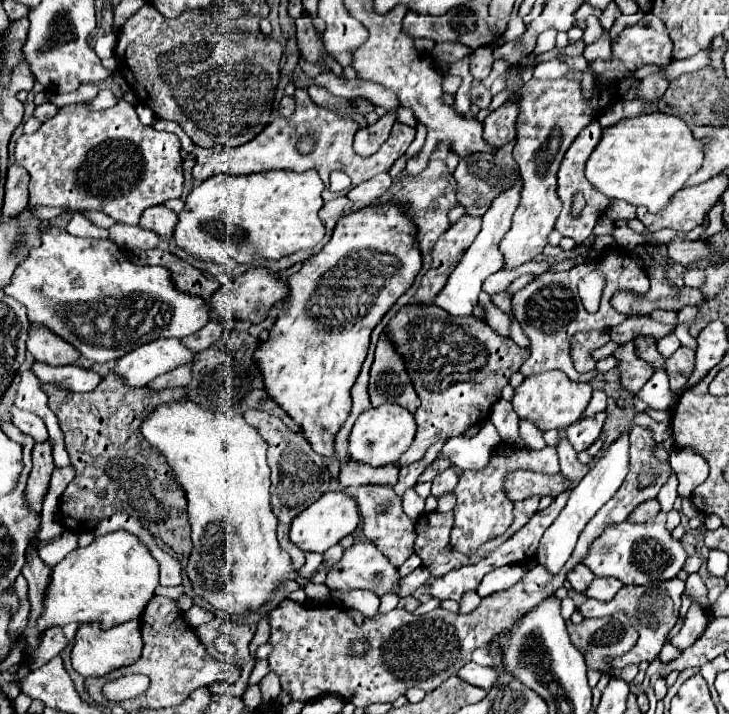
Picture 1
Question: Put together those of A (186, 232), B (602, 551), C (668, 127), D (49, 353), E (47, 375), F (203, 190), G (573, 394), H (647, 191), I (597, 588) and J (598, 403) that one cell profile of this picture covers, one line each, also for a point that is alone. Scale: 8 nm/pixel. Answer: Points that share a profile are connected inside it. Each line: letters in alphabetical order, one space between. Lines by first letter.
A F
B
C H
D
E
G
I
J

